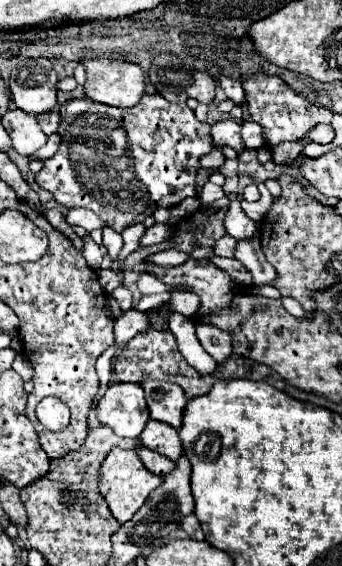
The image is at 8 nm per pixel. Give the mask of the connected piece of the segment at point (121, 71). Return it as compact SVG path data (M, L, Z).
M83 58L81 64L85 66L87 72L83 90L85 96L93 102L101 102L117 108L131 108L133 104L139 102L139 98L145 92L145 74L137 64L131 64L127 60L115 60L115 58Z

